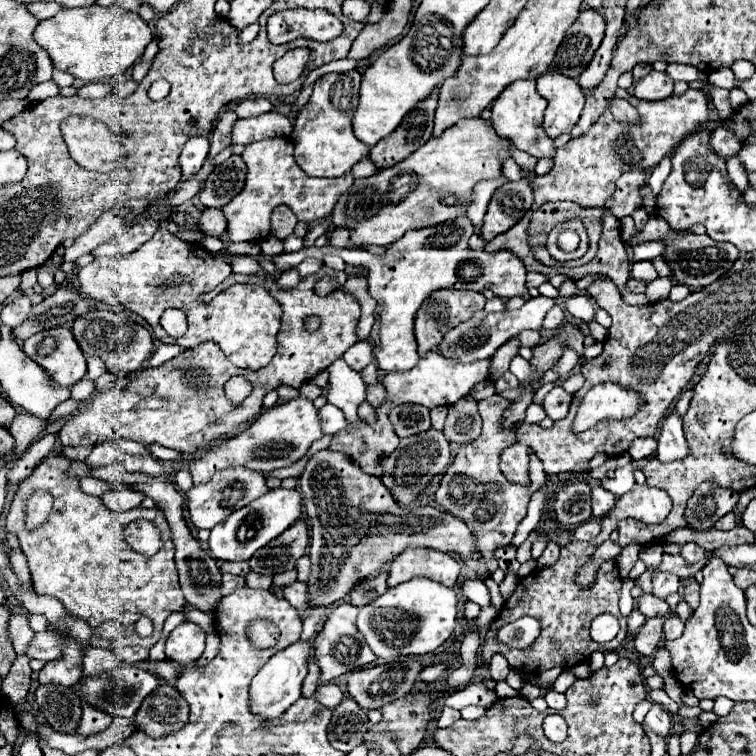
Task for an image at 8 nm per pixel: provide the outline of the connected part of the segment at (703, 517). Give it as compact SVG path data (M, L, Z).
M703 482L695 488L693 496L689 498L685 516L689 522L689 528L695 530L709 530L713 524L729 514L739 500L739 494L731 488L723 488L711 482Z

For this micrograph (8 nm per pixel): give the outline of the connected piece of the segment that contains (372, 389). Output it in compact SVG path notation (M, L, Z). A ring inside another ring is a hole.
M381 382L367 386L367 402L369 402L373 408L377 408L383 400L385 400L385 388L383 388Z

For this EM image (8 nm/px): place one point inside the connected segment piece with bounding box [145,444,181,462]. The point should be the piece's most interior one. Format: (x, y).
(160, 452)

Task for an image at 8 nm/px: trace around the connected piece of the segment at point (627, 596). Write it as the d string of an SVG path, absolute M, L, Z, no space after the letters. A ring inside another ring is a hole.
M631 578L623 580L621 592L619 592L619 608L623 616L629 616L629 612L633 610L633 598L631 598L631 588L635 586L635 582Z

